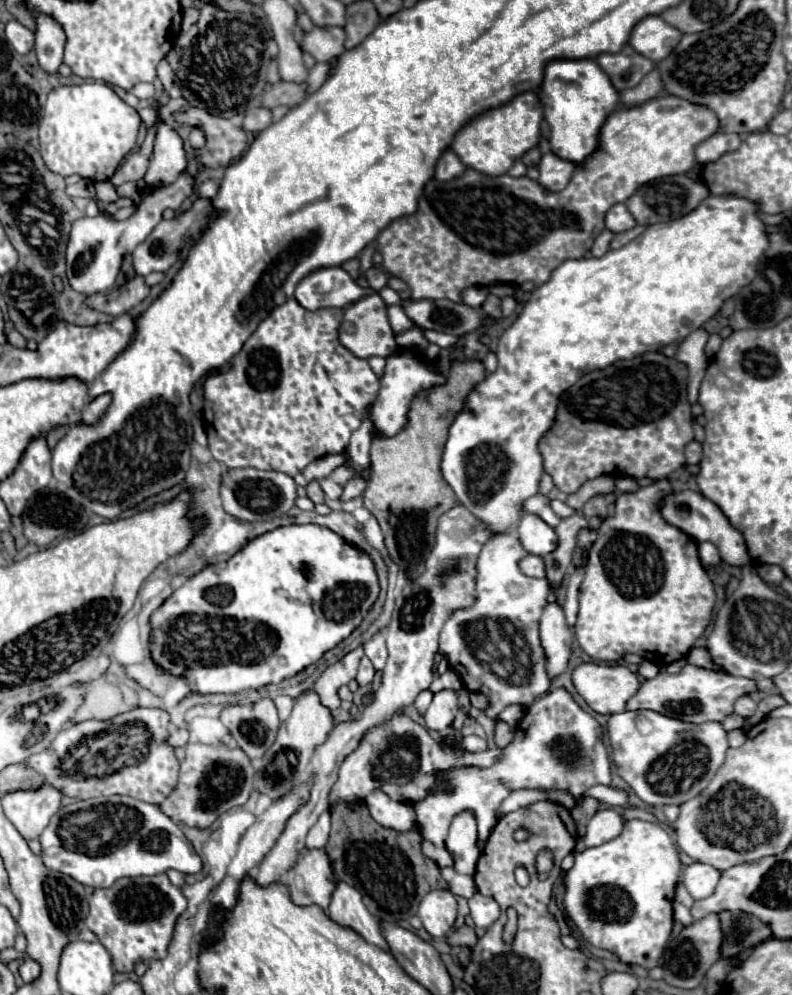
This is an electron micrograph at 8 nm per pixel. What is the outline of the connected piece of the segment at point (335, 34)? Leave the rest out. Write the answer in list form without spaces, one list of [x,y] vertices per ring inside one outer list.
[[[315,27],[313,31],[303,35],[303,49],[309,51],[319,63],[327,63],[329,59],[339,57],[345,47],[345,29],[341,27]]]

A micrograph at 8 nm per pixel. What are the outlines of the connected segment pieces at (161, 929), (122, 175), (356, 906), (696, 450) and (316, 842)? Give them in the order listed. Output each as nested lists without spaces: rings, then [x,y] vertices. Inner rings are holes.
[[[167,875],[123,877],[107,889],[95,889],[89,897],[89,917],[85,925],[99,937],[103,947],[113,957],[113,967],[119,973],[131,973],[137,961],[163,959],[173,935],[177,917],[185,911],[187,899],[171,885]]]
[[[149,129],[141,151],[139,153],[131,153],[127,157],[127,161],[123,163],[123,167],[117,169],[117,173],[111,177],[111,181],[115,185],[123,185],[127,181],[139,181],[145,177],[147,167],[149,167],[149,153],[153,151],[153,141],[155,141],[155,129]]]
[[[335,883],[335,891],[331,895],[331,903],[329,903],[329,915],[335,923],[345,925],[355,929],[357,933],[363,935],[365,941],[375,943],[377,947],[389,951],[387,941],[383,939],[381,931],[379,931],[379,923],[377,919],[367,911],[367,907],[361,901],[361,895],[355,887],[347,885],[347,883]]]
[[[697,441],[687,443],[685,447],[685,457],[687,457],[687,465],[697,465],[701,463],[701,445]]]
[[[325,811],[325,813],[319,817],[319,821],[311,827],[305,845],[307,845],[309,849],[319,849],[319,847],[323,847],[323,845],[327,843],[327,837],[329,837],[329,827],[331,827],[331,823],[329,823],[329,811]]]

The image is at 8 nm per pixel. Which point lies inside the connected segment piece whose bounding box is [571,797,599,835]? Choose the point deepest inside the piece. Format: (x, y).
(582, 814)

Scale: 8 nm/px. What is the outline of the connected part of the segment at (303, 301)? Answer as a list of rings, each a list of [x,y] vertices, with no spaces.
[[[323,267],[311,271],[295,287],[295,299],[309,311],[321,307],[347,307],[361,297],[363,289],[341,267]]]

